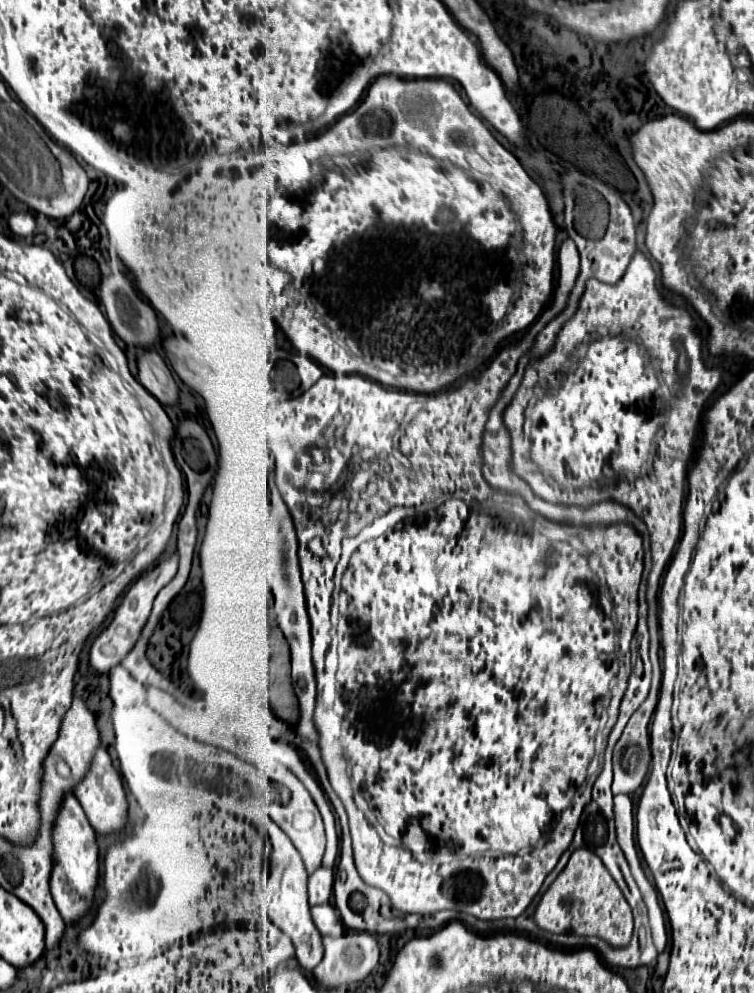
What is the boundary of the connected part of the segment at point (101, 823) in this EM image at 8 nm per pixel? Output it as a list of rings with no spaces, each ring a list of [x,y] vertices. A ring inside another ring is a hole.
[[[99,745],[97,755],[93,759],[91,771],[81,781],[81,785],[77,785],[75,795],[77,795],[79,803],[81,803],[81,807],[85,809],[85,815],[89,819],[89,823],[93,825],[93,829],[99,835],[121,833],[127,827],[127,807],[129,807],[129,803],[127,803],[123,779],[121,779],[119,771],[111,765],[111,757],[109,757],[109,753],[101,745]]]

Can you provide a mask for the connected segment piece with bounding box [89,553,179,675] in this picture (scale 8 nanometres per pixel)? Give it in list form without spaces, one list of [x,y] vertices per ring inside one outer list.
[[[177,553],[169,555],[169,557],[163,557],[157,567],[153,567],[151,571],[147,571],[143,577],[139,577],[131,587],[129,591],[123,595],[121,599],[121,605],[115,609],[115,615],[113,615],[113,621],[109,623],[109,627],[99,633],[91,645],[91,653],[89,653],[89,659],[91,659],[91,665],[103,673],[103,675],[109,675],[109,669],[113,669],[113,665],[121,665],[121,661],[125,659],[125,655],[135,647],[135,643],[139,641],[141,637],[141,629],[145,627],[145,621],[149,619],[151,615],[151,607],[153,607],[153,601],[157,597],[157,593],[175,577],[177,573]]]

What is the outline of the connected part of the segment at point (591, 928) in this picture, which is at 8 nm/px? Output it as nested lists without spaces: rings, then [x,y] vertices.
[[[577,849],[571,853],[565,869],[543,893],[535,911],[535,923],[551,933],[597,935],[613,947],[629,945],[633,935],[633,915],[629,903],[601,859],[587,849]]]

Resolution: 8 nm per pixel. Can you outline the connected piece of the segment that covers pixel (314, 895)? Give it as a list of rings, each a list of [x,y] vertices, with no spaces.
[[[319,867],[309,877],[309,905],[327,903],[333,891],[333,869]]]

